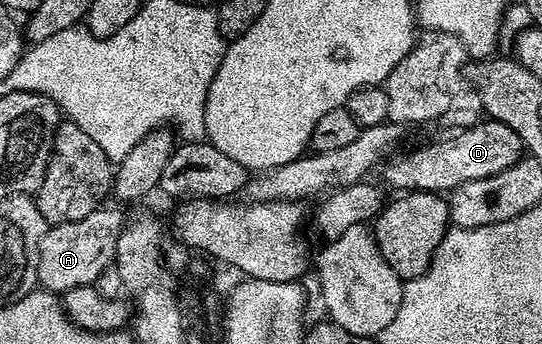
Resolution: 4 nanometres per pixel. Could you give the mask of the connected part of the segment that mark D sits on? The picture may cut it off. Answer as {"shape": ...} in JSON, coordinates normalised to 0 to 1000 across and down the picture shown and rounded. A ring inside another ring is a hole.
{"shape":[[[891,349],[880,366],[863,366],[836,401],[812,401],[792,424],[775,424],[740,459],[725,456],[708,494],[707,526],[731,558],[793,552],[832,558],[867,523],[889,523],[928,494],[939,494],[963,456],[963,427],[956,384],[924,355]]]}

